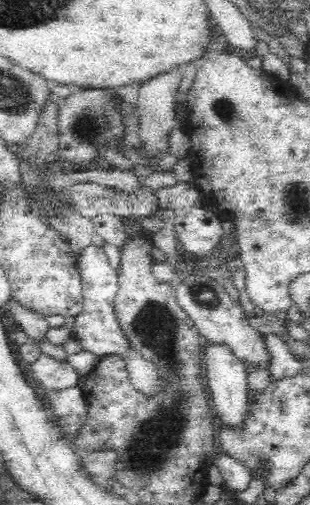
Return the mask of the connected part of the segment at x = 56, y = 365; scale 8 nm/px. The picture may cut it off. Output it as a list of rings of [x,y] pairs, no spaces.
[[[45,353],[28,366],[30,379],[49,388],[62,387],[67,390],[80,383],[81,376],[69,362],[55,359]]]

